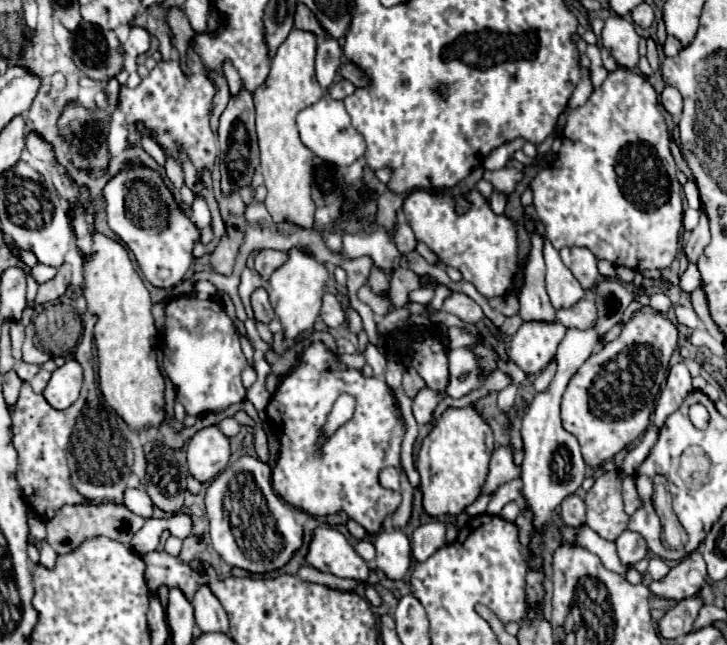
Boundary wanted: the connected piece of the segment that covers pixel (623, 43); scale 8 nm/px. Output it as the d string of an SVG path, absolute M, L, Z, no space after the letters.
M608 17L602 29L602 45L618 61L620 67L634 69L638 65L638 33L624 17Z

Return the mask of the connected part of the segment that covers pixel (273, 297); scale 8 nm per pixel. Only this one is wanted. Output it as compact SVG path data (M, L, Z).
M294 249L288 253L288 261L272 273L270 303L276 311L276 317L282 323L286 339L298 339L306 331L314 329L314 321L320 313L322 293L326 291L326 279L328 279L328 271L322 263L318 263L316 259L312 259L300 251L294 251Z

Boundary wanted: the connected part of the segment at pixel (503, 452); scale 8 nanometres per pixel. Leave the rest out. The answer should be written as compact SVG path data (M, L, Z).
M500 447L492 453L490 459L490 471L486 477L486 483L482 485L482 495L494 493L502 483L512 481L514 477L520 477L520 467L514 465L512 461L512 449L510 447Z

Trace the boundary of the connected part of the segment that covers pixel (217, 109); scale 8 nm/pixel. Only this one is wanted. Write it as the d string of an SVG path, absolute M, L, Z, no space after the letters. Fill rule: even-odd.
M208 71L208 73L210 73L210 79L214 79L214 83L216 83L216 87L218 87L216 97L214 97L214 113L212 113L212 119L210 119L214 133L218 133L220 115L224 113L224 109L226 109L226 105L228 105L228 101L230 101L230 91L228 91L228 83L224 81L222 75L216 75L216 73L212 73L212 71Z

